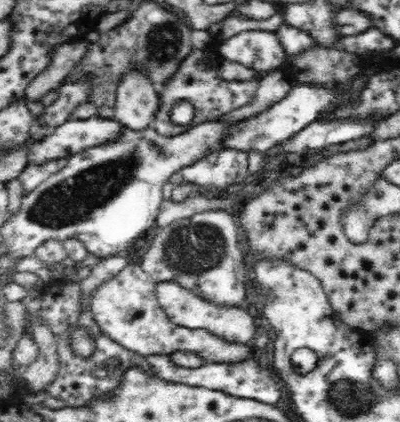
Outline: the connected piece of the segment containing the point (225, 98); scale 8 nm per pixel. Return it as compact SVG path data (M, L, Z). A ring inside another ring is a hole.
M192 48L192 52L188 57L185 57L177 69L175 76L169 79L169 83L164 85L163 92L158 96L161 98L160 108L157 110L156 117L152 121L151 127L160 135L165 137L173 137L186 132L189 132L193 126L199 125L201 122L213 121L218 119L223 114L229 113L237 108L242 108L244 105L251 103L256 94L256 89L259 85L259 80L253 79L249 81L227 81L218 75L215 67L207 67L210 60L210 54L204 50ZM178 101L189 101L196 107L195 117L191 121L191 125L185 127L177 127L171 121L171 109Z

